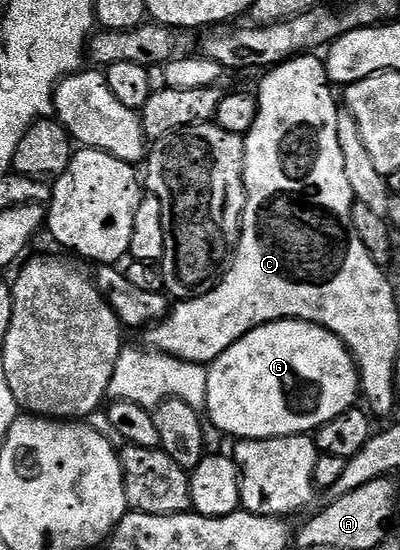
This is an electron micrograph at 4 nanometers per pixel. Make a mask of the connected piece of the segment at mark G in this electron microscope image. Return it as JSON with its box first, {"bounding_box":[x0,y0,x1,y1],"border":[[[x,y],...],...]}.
{"bounding_box":[204,320,359,441],"border":[[[277,320],[244,334],[244,338],[240,338],[240,342],[228,346],[228,350],[224,350],[224,354],[220,354],[220,358],[216,358],[213,364],[209,365],[208,398],[206,399],[204,412],[208,420],[208,415],[210,415],[211,422],[223,432],[223,434],[221,433],[223,437],[234,436],[235,441],[267,440],[268,438],[280,438],[281,436],[313,434],[318,431],[320,426],[324,426],[324,422],[332,422],[332,418],[336,418],[336,414],[344,414],[349,408],[355,407],[357,400],[354,399],[359,399],[359,396],[358,366],[354,362],[354,357],[350,355],[349,348],[346,347],[345,342],[339,336],[332,334],[328,329],[322,328],[318,324],[310,324],[307,320]]]}

